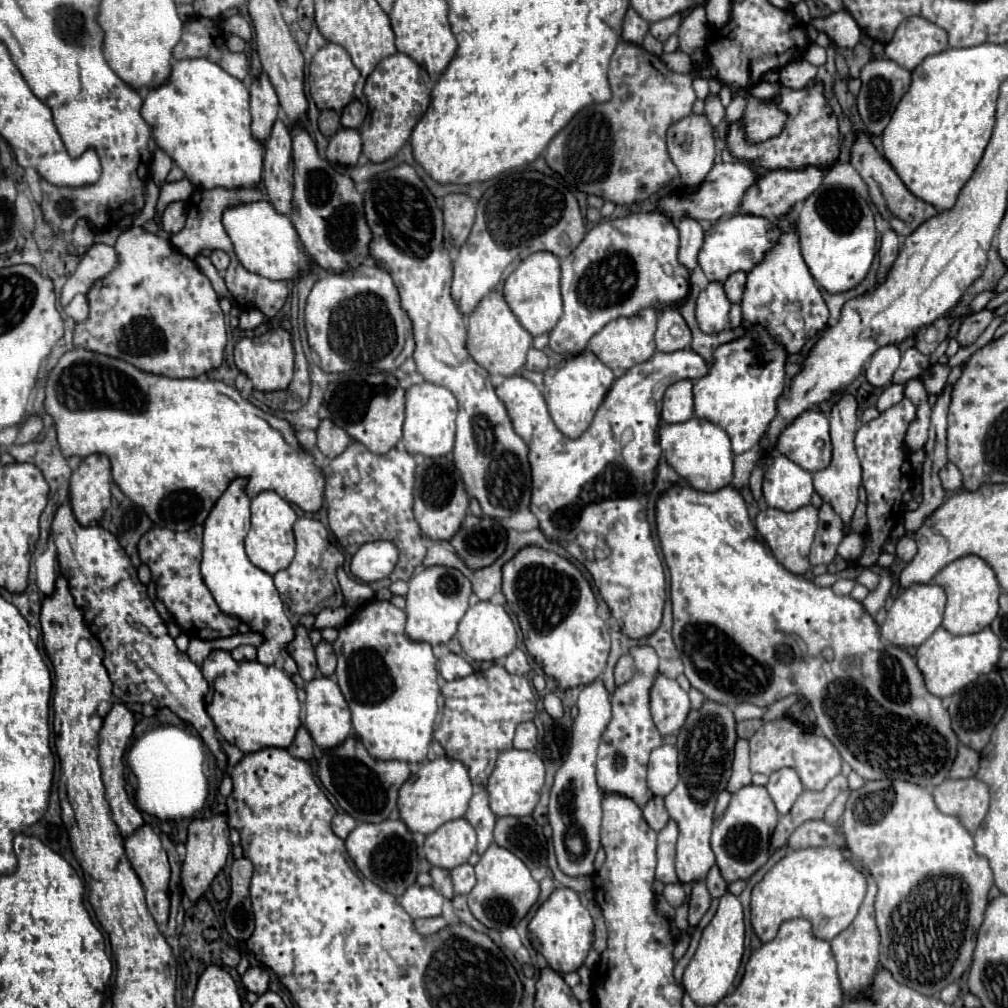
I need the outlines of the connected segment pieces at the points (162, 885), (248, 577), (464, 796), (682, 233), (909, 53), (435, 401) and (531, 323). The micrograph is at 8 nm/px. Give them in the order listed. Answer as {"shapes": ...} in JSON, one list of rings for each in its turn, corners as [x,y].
{"shapes":[[[[141,825],[135,833],[125,837],[125,853],[139,875],[143,887],[145,887],[145,897],[147,897],[147,909],[151,911],[153,919],[163,927],[169,917],[169,897],[167,897],[167,883],[169,883],[169,863],[167,863],[167,853],[161,847],[161,839],[153,833],[149,825]]],[[[235,479],[229,489],[219,497],[215,507],[211,509],[207,521],[205,521],[205,533],[203,533],[203,561],[201,561],[201,575],[211,591],[213,599],[217,601],[219,609],[225,615],[237,617],[245,625],[249,625],[251,631],[263,635],[263,643],[257,647],[257,661],[263,665],[273,665],[283,649],[295,639],[295,627],[305,625],[311,629],[313,619],[311,615],[303,619],[291,621],[279,591],[273,583],[273,577],[259,567],[255,567],[243,549],[243,539],[249,531],[249,497],[245,495],[245,479]]],[[[437,757],[433,761],[421,763],[415,781],[407,781],[399,791],[399,813],[405,825],[415,833],[429,835],[439,825],[461,819],[469,807],[471,799],[471,779],[465,765],[451,757]]],[[[689,217],[679,219],[675,225],[677,225],[679,237],[681,237],[681,241],[679,241],[679,263],[683,267],[687,267],[689,273],[693,273],[697,267],[697,253],[703,245],[703,229],[695,219],[689,219]]],[[[909,17],[885,45],[885,57],[903,65],[903,69],[913,71],[927,55],[941,53],[947,45],[949,39],[945,29],[923,17]]],[[[423,381],[405,391],[407,413],[403,423],[403,439],[401,445],[407,453],[425,455],[425,457],[441,457],[453,449],[455,441],[455,419],[457,419],[457,399],[455,395],[435,383]]],[[[533,253],[519,263],[519,267],[505,279],[503,297],[519,323],[533,335],[549,333],[561,317],[561,293],[559,293],[559,259],[553,253]]]]}

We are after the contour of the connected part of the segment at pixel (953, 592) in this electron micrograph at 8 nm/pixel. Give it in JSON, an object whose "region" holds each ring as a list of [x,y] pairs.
{"region":[[[965,555],[947,567],[943,567],[935,575],[935,583],[941,585],[947,593],[947,607],[943,617],[943,627],[949,633],[955,635],[967,635],[977,633],[979,629],[985,629],[991,625],[991,621],[997,617],[999,611],[999,595],[1001,587],[993,573],[993,569],[977,555]]]}

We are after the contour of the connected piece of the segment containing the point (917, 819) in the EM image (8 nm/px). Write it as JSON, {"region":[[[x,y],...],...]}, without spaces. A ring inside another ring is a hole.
{"region":[[[865,781],[861,789],[849,793],[841,827],[847,849],[865,869],[869,869],[879,887],[875,913],[881,933],[881,965],[897,983],[923,995],[937,997],[943,987],[957,981],[971,965],[977,931],[987,907],[987,895],[993,887],[989,861],[975,853],[973,835],[963,827],[963,823],[953,815],[941,813],[933,795],[925,787],[909,781]]]}

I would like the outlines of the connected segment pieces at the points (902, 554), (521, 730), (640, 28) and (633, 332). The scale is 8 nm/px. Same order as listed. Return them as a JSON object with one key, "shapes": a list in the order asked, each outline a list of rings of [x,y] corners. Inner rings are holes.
{"shapes":[[[[911,535],[901,537],[899,543],[897,543],[897,557],[903,559],[903,561],[911,561],[911,559],[915,557],[915,553],[917,553],[917,543],[915,543],[915,539],[913,539]]],[[[533,721],[519,723],[517,731],[515,731],[513,747],[515,749],[535,749],[535,745],[537,745],[537,729],[535,729]]],[[[629,9],[625,15],[625,23],[623,23],[623,39],[635,45],[641,45],[647,31],[649,31],[649,23],[643,21],[633,9]]],[[[641,309],[633,317],[619,317],[607,323],[595,337],[589,341],[589,349],[611,369],[631,369],[637,363],[645,363],[655,353],[655,309]]]]}

